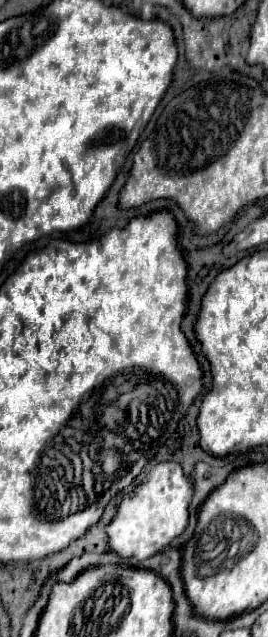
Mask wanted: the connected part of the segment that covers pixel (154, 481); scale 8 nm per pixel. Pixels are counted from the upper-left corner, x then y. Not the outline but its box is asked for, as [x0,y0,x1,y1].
[106,462,194,560]

